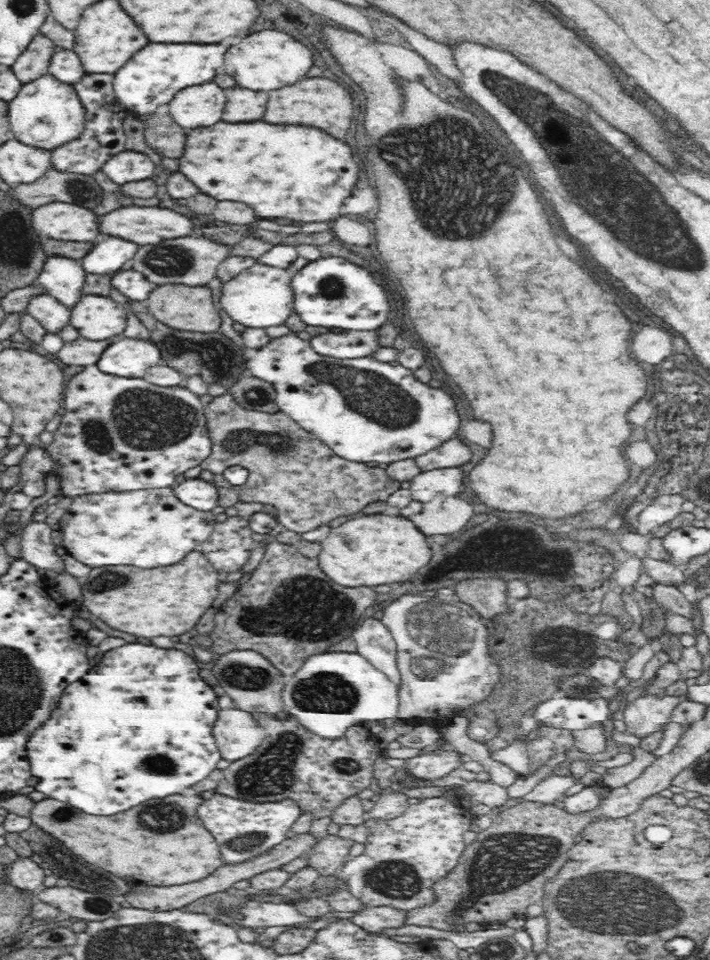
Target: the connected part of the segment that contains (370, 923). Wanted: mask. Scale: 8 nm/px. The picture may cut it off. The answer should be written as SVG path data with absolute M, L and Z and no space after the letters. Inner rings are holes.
M390 906L367 907L352 918L352 923L368 932L381 933L386 929L406 926L408 911Z

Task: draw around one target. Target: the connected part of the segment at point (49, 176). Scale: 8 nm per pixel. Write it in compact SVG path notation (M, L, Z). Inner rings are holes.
M48 170L38 182L12 187L12 197L34 210L50 202L70 202L76 206L96 208L104 190L96 184L93 175L62 173Z

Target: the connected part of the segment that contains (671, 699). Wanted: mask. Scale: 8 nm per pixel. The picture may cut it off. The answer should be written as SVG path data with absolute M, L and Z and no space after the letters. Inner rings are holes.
M645 695L629 702L621 718L626 726L626 733L636 736L646 736L670 722L673 711L686 700L684 695L665 695L663 698Z

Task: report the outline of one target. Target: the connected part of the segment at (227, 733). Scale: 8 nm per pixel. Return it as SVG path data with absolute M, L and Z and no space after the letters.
M232 708L220 709L213 735L221 758L234 762L252 754L262 744L266 732L253 714Z

